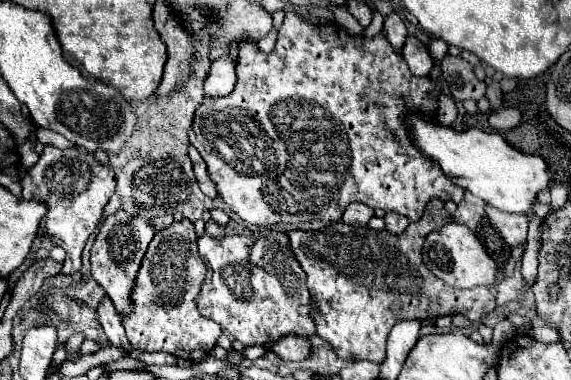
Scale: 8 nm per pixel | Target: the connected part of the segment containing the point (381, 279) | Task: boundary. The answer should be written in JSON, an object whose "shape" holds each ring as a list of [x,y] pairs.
{"shape":[[[432,198],[418,222],[408,224],[402,234],[392,234],[386,230],[372,230],[368,226],[350,226],[344,222],[334,222],[322,230],[294,230],[290,232],[290,246],[308,274],[308,288],[314,298],[312,318],[316,322],[318,336],[332,344],[334,352],[346,360],[370,360],[380,364],[386,354],[386,336],[396,322],[402,320],[434,320],[438,316],[454,316],[462,314],[472,324],[482,320],[496,308],[496,298],[488,288],[470,288],[458,290],[444,284],[436,278],[426,264],[422,262],[422,244],[424,238],[432,232],[442,228],[444,224],[452,222],[452,214],[446,212],[444,202],[440,198]]]}

